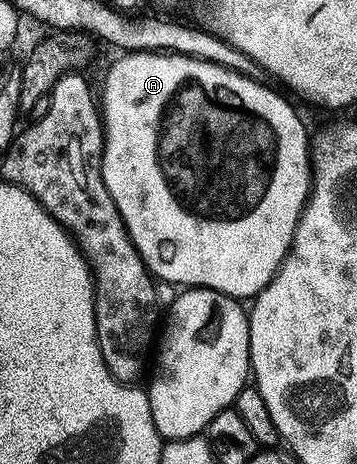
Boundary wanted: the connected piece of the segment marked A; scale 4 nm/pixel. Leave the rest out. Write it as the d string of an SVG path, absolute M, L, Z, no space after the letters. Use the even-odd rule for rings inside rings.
M126 52L119 57L121 58L110 67L109 74L105 77L105 91L102 94L100 92L99 95L99 112L103 118L103 128L105 131L105 154L101 157L101 170L103 171L103 183L107 183L111 199L115 203L115 207L119 211L119 215L131 235L131 239L137 242L137 250L144 259L145 266L149 268L154 278L160 279L162 282L168 283L173 287L181 285L177 287L217 289L220 293L226 293L227 296L238 299L252 299L256 297L258 293L263 291L263 287L267 287L267 283L271 283L271 279L277 273L277 268L281 266L283 259L289 254L289 245L293 242L293 232L297 226L297 220L301 217L301 213L305 209L305 202L309 199L309 190L311 188L311 137L310 134L305 134L305 125L301 122L300 115L289 106L288 99L290 100L290 98L288 96L285 96L286 98L280 97L275 90L268 89L265 83L245 77L225 66L204 61L203 58L189 57L187 54L172 52Z

